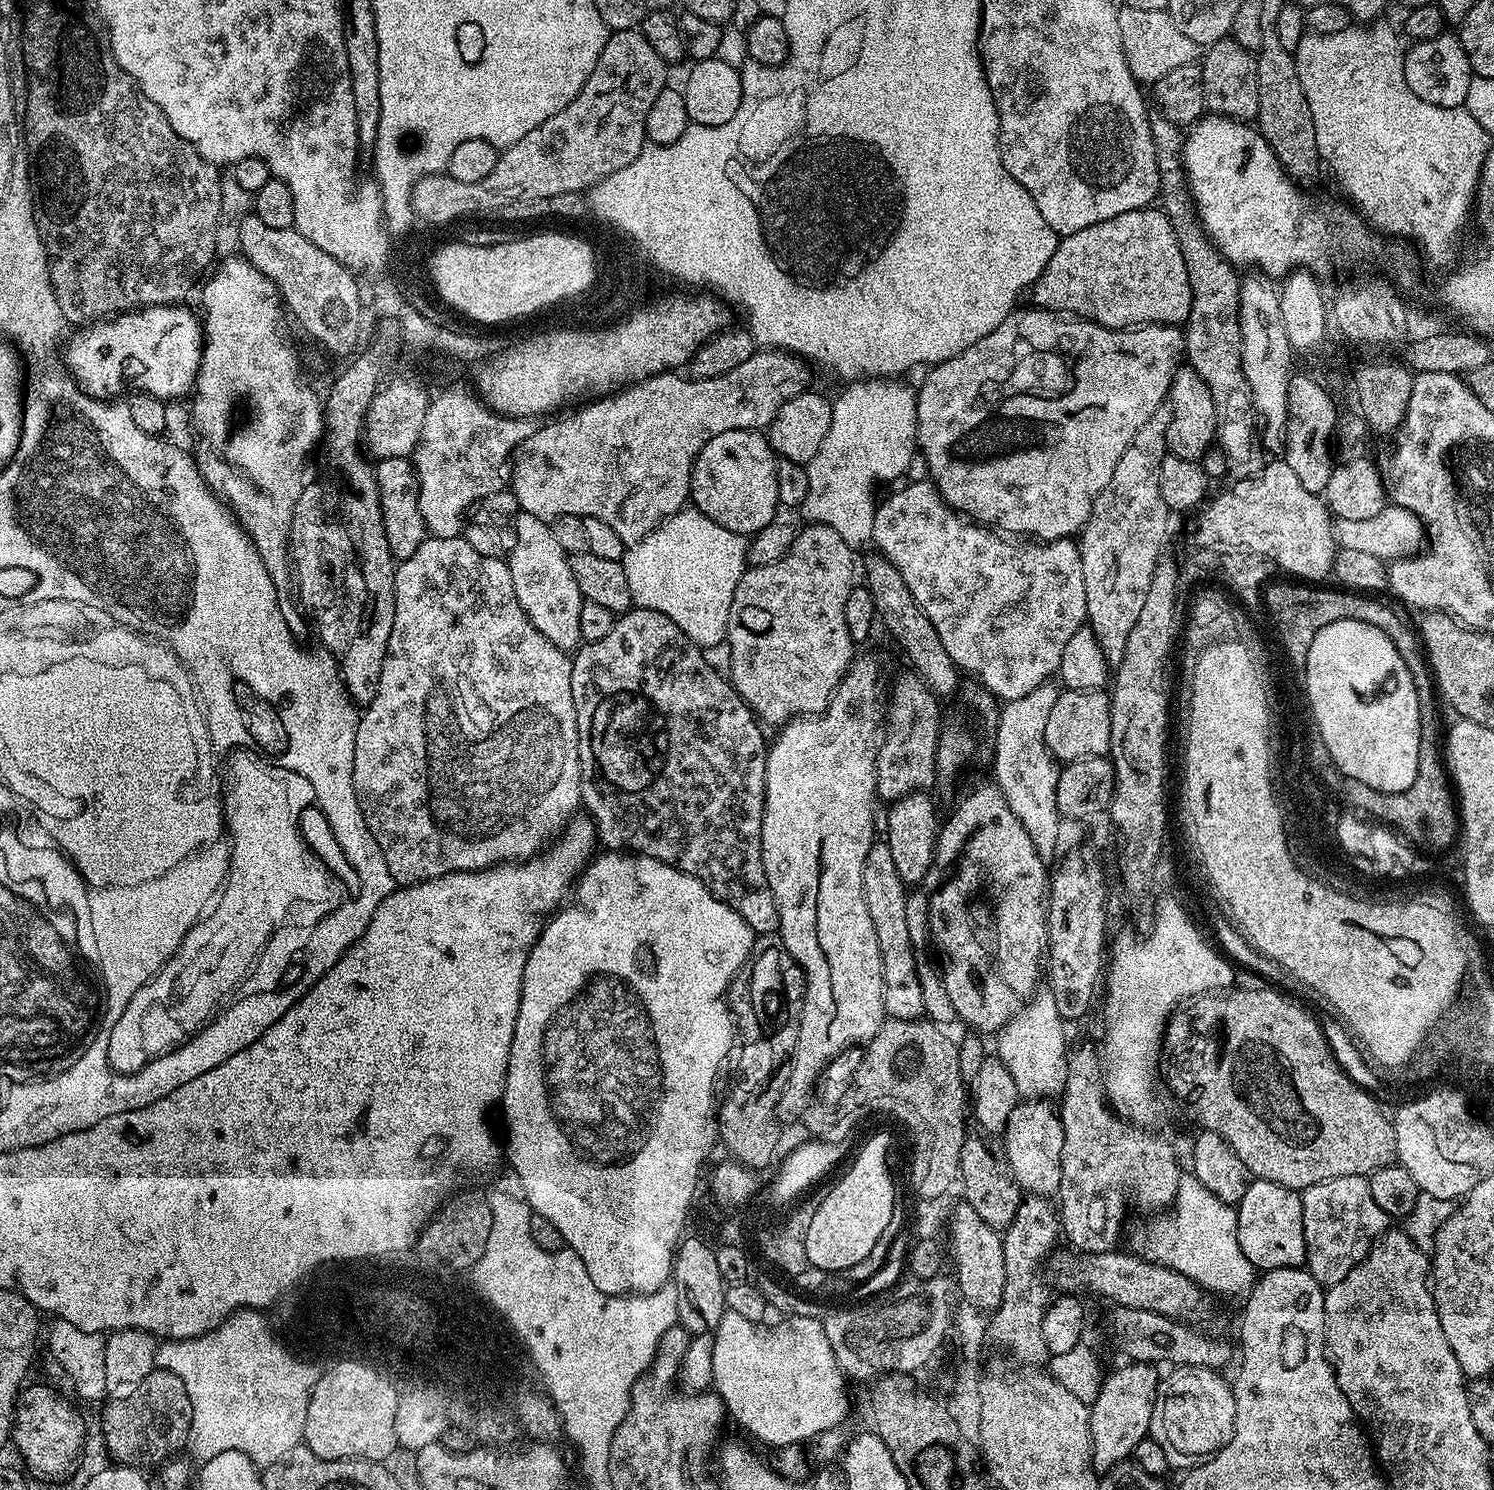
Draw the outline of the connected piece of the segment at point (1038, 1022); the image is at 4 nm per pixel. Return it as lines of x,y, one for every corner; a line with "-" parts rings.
1037,990
1031,1000
1023,1004
995,1033
995,1055
1006,1066
1006,1070
1010,1070
1021,1097
1056,1098
1063,1093
1070,1055
1070,1043
1064,1028
1066,1021
1058,1014
1054,994

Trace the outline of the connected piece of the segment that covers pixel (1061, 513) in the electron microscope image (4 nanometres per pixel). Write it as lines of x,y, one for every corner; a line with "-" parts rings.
1035,306
1027,307
1028,308
1022,309
1023,307
1021,307
1019,310
1014,310
994,329
993,332
986,334
986,338
978,338
978,342
974,342
974,346
962,350
962,354
958,354
946,362
935,365
935,367
929,371
932,373
925,378
924,385
919,385
916,394
916,439
918,441
918,452
919,455
924,457
924,461
928,467
928,479
936,485
936,489
940,492
940,497
943,498
951,508
954,508
957,512
971,518
975,523
983,524
985,526
995,526
1004,534
1012,534
1008,532
1025,532
1025,534
1028,535
1025,537
1035,538
1040,542
1047,542
1049,540
1067,540
1075,537
1077,533
1083,529
1084,523
1090,518
1090,510
1094,506
1098,494
1102,494
1106,482
1110,482
1110,474
1114,474
1114,466
1118,466
1118,458
1122,458
1122,454
1126,450
1126,446
1134,438
1134,434
1138,434
1138,430
1142,430
1142,426
1146,426
1146,418
1150,418
1150,414
1154,414
1154,410
1158,410
1158,406
1165,403
1168,395
1168,388
1172,384
1172,379
1174,378
1176,369
1181,367
1182,361
1185,359
1184,333
1175,324
1142,324
1140,327
1131,330
1126,328
1107,328
1101,324
1094,323
1092,320
1065,318
1063,315
1047,311
1043,308

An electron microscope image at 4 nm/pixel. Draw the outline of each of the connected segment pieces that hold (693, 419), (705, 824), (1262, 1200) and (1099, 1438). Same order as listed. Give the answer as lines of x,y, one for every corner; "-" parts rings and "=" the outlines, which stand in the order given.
758,350
742,366
734,366
730,374
722,374
718,378
706,378
705,380
693,380
679,371
660,372
657,376
649,376
646,380
633,383
615,394
605,394
599,398
593,399
592,404
585,406
581,412
572,412
569,416
564,416
561,420
556,420
553,424
541,423
526,442
522,442
512,454
510,461
510,492
516,495
519,511
534,514
534,518
542,518
549,522
556,522
559,516
577,516
583,518
602,518
618,538
622,538
625,546
631,546
642,542
642,538
648,535
661,524
668,516
672,516
689,503
690,493
692,491
692,464
696,461
696,456
718,434
726,434
726,430
753,430
767,429
772,420
778,414
778,410
786,400
794,398
798,393
805,391
808,384
809,361
790,352
781,352
779,350
=
635,606
629,608
627,612
617,615
615,619
613,619
612,629
610,630
610,634
606,634
606,638
598,638
597,640
589,640
581,643
578,651
571,657
572,677
570,678
570,686
574,694
574,710
576,711
576,721
578,722
580,778
586,785
582,792
582,804
585,809
587,807
589,808
587,811
590,813
592,823
596,825
597,839
605,849
613,852
627,852
629,854
658,858
658,862
666,862
670,866
674,866
694,878
698,878
698,882
702,882
702,886
706,886
706,890
710,890
710,894
714,894
714,898
726,902
726,906
730,906
730,910
734,910
739,914
746,922
746,926
752,928
753,933
772,934
780,927
780,915
778,914
776,899
770,890
770,882
766,878
766,870
762,866
762,818
764,817
764,799
766,798
766,762
768,761
769,745
766,743
766,740
764,744
764,736
760,733
761,725
758,723
757,717
754,715
752,709
748,707
744,699
736,693
736,689
732,687
731,679
729,679
725,673
723,676
704,656
707,656
705,649
701,648
699,644
694,643
690,638
686,638
686,634
682,634
682,630
678,630
678,626
674,626
674,622
670,622
670,618
666,618
666,614
658,614
658,610
646,610
645,608
637,608
=
1253,1179
1235,1209
1238,1246
1242,1246
1242,1254
1250,1258
1255,1268
1269,1272
1275,1268
1299,1268
1304,1264
1306,1238
1302,1234
1302,1202
1297,1189
=
1124,1362
1117,1372
1112,1372
1103,1377
1100,1388
1096,1392
1096,1397
1090,1402
1088,1413
1090,1414
1090,1438
1092,1439
1092,1466
1096,1469
1097,1473
1103,1474
1108,1472
1115,1464
1119,1464
1121,1460
1129,1459
1134,1450
1134,1446
1138,1446
1138,1442
1142,1442
1147,1436
1150,1430
1150,1414
1152,1413
1152,1407
1154,1406
1154,1398
1156,1397
1156,1387
1160,1385
1162,1376
1153,1365
1141,1364
1139,1362

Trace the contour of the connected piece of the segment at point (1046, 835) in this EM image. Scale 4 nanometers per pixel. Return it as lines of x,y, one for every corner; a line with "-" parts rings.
1049,682
1030,690
1030,694
1022,694
1022,698
1007,701
999,709
994,733
994,783
1002,790
1010,810
1014,810
1014,818
1018,818
1022,826
1026,826
1030,842
1034,842
1040,855
1045,858
1057,855
1056,843
1060,840
1060,824
1062,825
1056,797
1061,765
1056,757
1050,754
1044,741
1050,710
1054,710
1054,702
1058,702
1060,693
1061,689
1055,683

